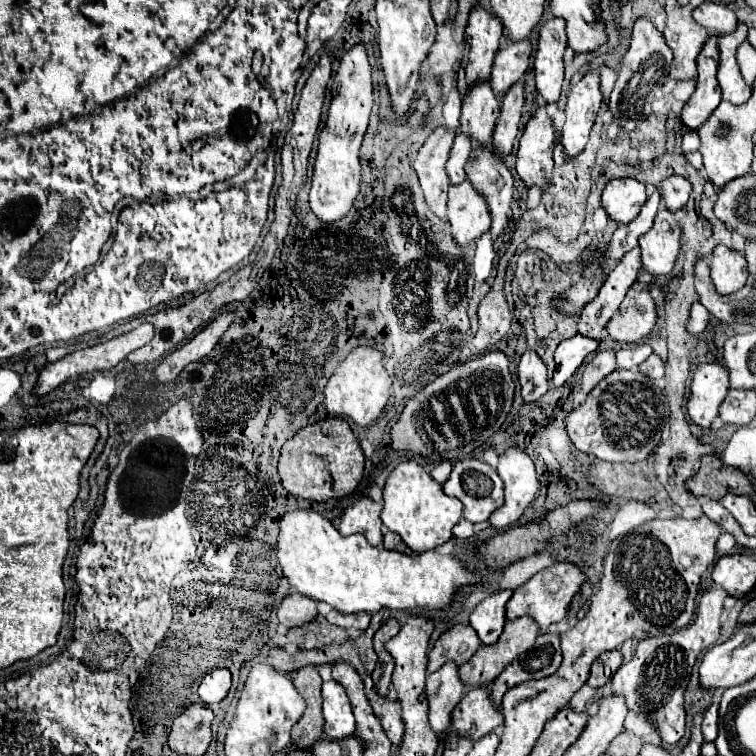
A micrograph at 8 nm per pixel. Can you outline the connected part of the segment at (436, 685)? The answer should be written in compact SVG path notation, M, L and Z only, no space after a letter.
M452 660L440 670L428 674L426 696L430 704L430 726L436 734L450 728L452 712L464 698L464 688L466 686L458 674L458 664Z

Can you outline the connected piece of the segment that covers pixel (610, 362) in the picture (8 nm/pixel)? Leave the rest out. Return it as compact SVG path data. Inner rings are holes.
M600 350L598 354L594 354L594 358L586 364L582 374L582 392L588 394L612 370L616 370L614 350Z

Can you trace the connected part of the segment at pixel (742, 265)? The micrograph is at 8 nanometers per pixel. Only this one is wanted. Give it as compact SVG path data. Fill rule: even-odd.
M716 246L710 256L712 282L720 294L732 294L746 284L748 266L742 252L728 246Z

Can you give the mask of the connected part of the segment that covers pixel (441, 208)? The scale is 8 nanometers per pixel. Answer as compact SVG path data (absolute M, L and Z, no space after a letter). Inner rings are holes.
M444 126L436 128L420 148L418 158L414 162L414 170L420 178L420 186L426 196L426 204L442 220L446 218L446 194L450 186L444 164L448 160L452 142L454 132L446 130Z

